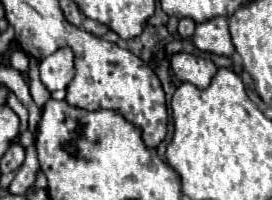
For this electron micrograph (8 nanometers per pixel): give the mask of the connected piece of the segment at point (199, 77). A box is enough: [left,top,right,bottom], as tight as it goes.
[170,54,218,88]

